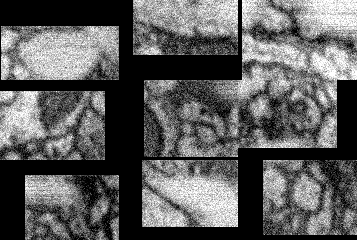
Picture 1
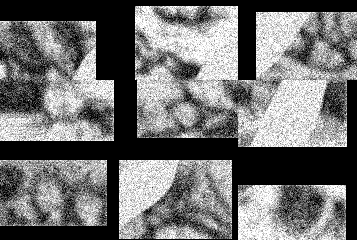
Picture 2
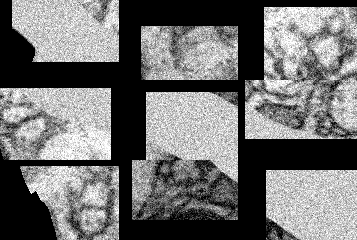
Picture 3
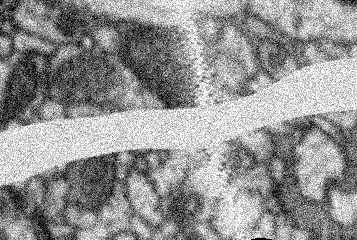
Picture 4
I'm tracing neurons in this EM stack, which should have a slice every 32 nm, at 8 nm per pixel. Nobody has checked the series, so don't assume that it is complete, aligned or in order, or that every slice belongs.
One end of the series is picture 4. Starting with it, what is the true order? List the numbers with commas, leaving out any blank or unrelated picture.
4, 2, 3, 1

